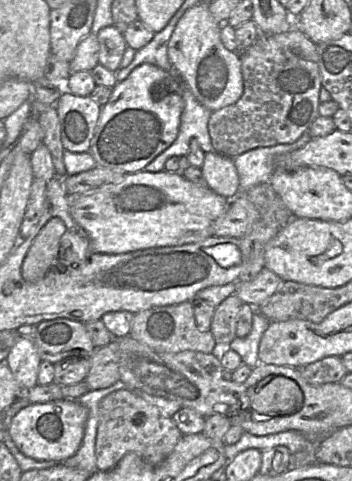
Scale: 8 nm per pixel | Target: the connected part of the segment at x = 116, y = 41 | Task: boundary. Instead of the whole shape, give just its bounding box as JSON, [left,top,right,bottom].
[97,26,127,72]

